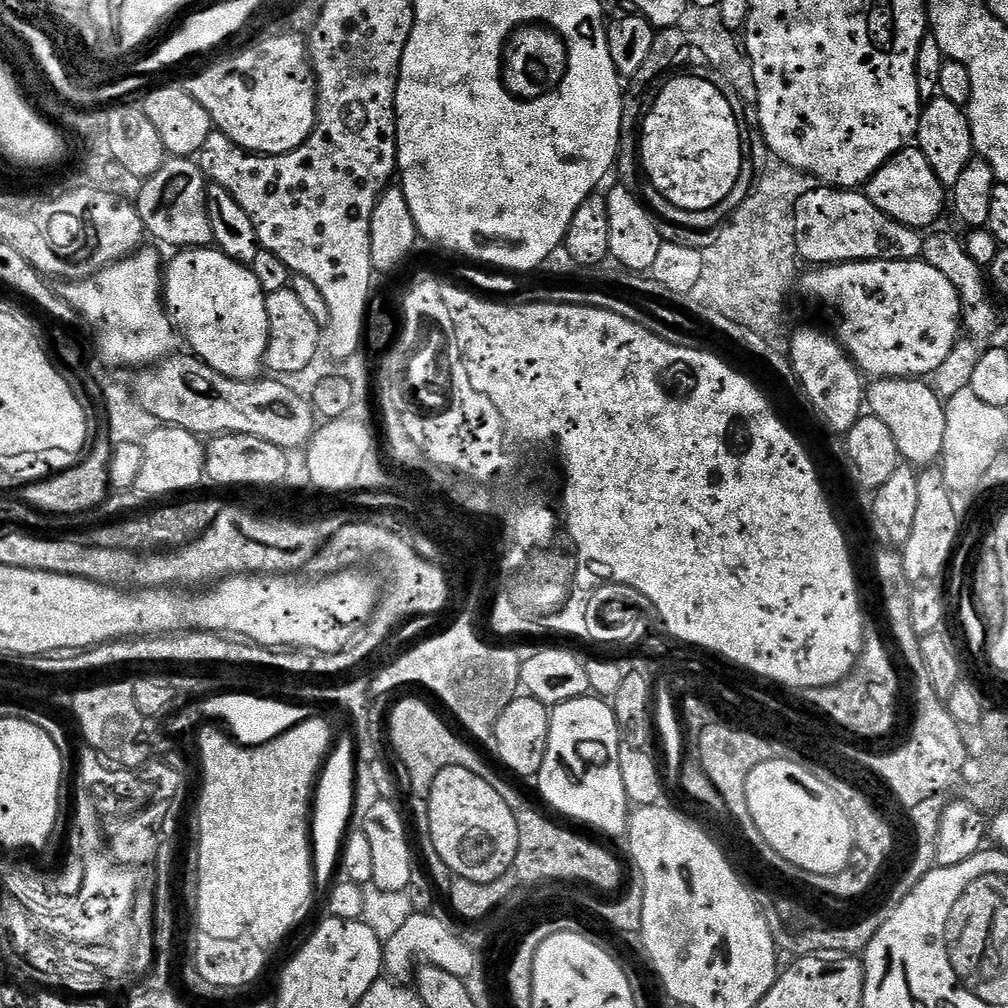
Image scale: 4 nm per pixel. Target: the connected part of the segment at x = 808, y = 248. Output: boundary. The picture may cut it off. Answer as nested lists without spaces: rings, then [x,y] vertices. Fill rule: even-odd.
[[[813,186],[796,204],[796,255],[808,266],[827,266],[829,264],[848,264],[851,260],[914,260],[921,255],[925,237],[917,229],[902,222],[894,222],[863,191]]]

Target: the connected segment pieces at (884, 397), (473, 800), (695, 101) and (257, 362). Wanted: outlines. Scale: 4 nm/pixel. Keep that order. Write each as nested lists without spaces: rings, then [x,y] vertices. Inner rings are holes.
[[[876,378],[866,392],[867,411],[890,426],[901,457],[912,466],[935,465],[941,459],[946,429],[944,407],[945,401],[936,395],[931,383],[920,378]]]
[[[450,766],[434,778],[434,786],[430,786],[430,798],[428,799],[428,813],[430,814],[430,840],[434,842],[434,850],[438,854],[441,865],[449,873],[466,878],[470,882],[489,884],[506,870],[514,862],[518,854],[518,846],[522,843],[522,837],[518,834],[518,822],[516,812],[506,806],[506,798],[494,790],[494,786],[487,776],[479,776],[462,766]]]
[[[676,76],[643,117],[638,145],[644,172],[653,189],[675,208],[706,211],[718,206],[734,190],[746,159],[736,112],[717,84],[700,76]]]
[[[215,247],[189,248],[175,253],[162,272],[164,307],[175,324],[177,333],[189,344],[191,351],[208,363],[218,374],[231,380],[254,380],[265,367],[264,355],[268,349],[268,319],[266,318],[265,292],[258,286],[251,267],[231,260]]]

